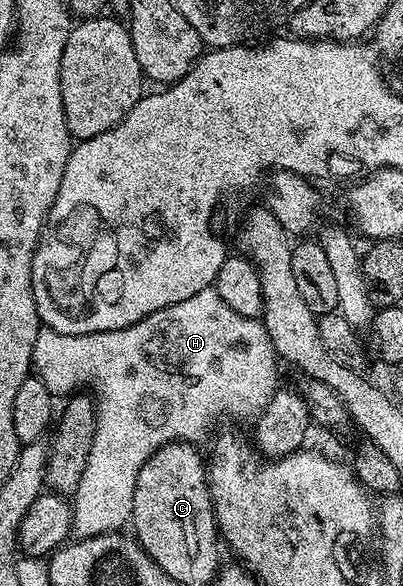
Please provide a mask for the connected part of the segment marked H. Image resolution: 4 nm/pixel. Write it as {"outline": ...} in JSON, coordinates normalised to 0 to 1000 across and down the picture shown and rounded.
{"outline":[[[531,495],[494,498],[454,512],[447,519],[432,519],[404,532],[385,532],[382,538],[365,539],[357,546],[345,546],[333,556],[305,560],[290,567],[246,567],[231,573],[156,573],[141,567],[102,565],[79,599],[79,628],[87,640],[139,679],[159,674],[159,677],[166,677],[171,672],[216,666],[233,677],[233,695],[238,698],[238,732],[233,734],[223,775],[213,788],[213,802],[203,802],[203,823],[194,823],[194,836],[174,853],[181,910],[199,918],[295,910],[295,901],[325,889],[328,858],[333,857],[333,836],[342,823],[342,809],[370,782],[387,776],[409,761],[417,761],[407,758],[422,756],[424,751],[447,749],[462,751],[459,754],[499,754],[496,751],[506,751],[516,744],[516,729],[524,724],[541,722],[553,710],[578,710],[586,717],[615,717],[620,713],[625,717],[640,712],[687,669],[685,621],[690,623],[690,609],[655,560],[633,544],[605,544],[576,532],[553,517],[538,497]]]}

